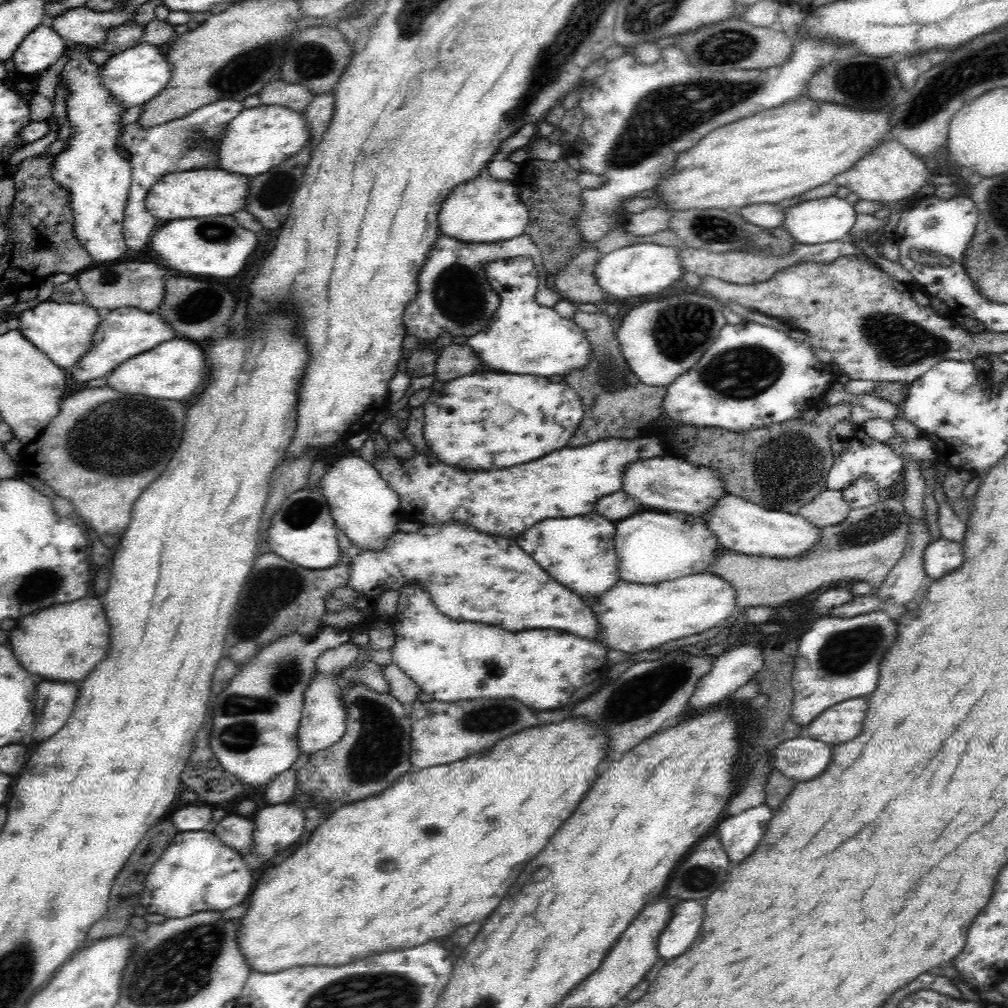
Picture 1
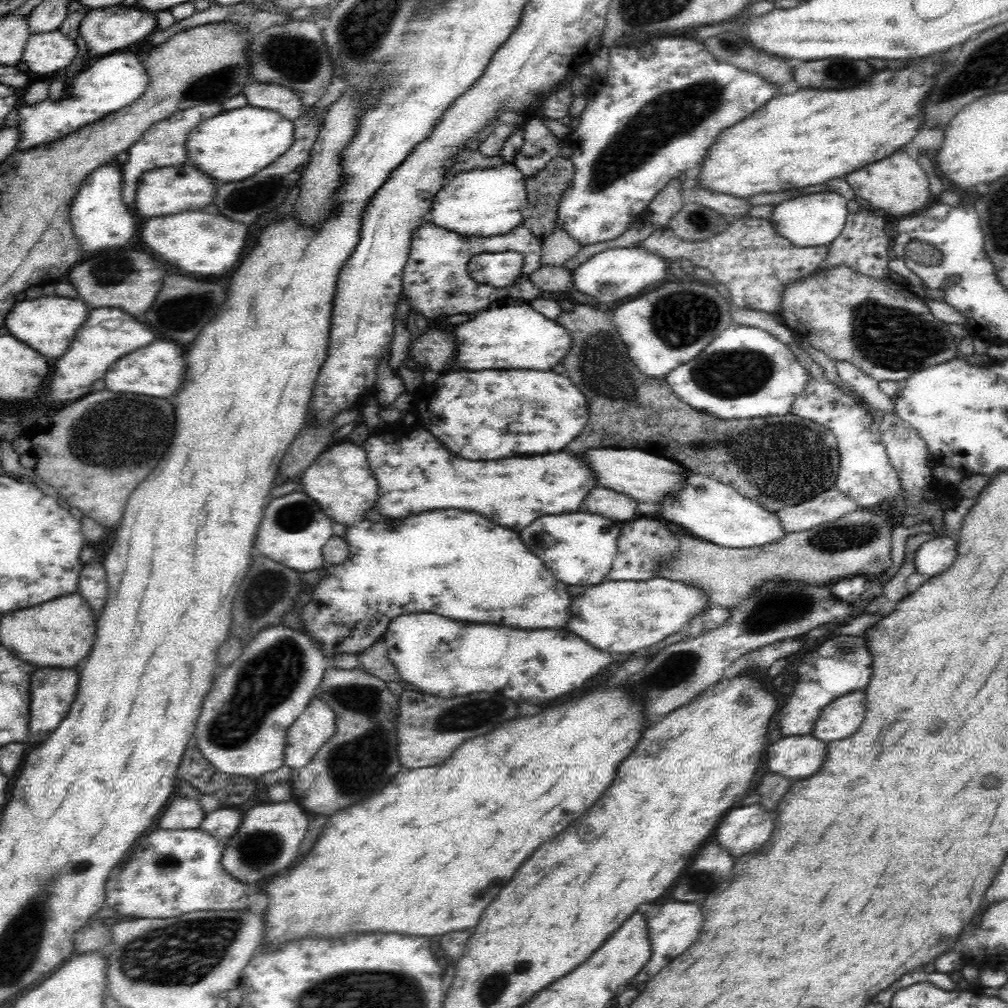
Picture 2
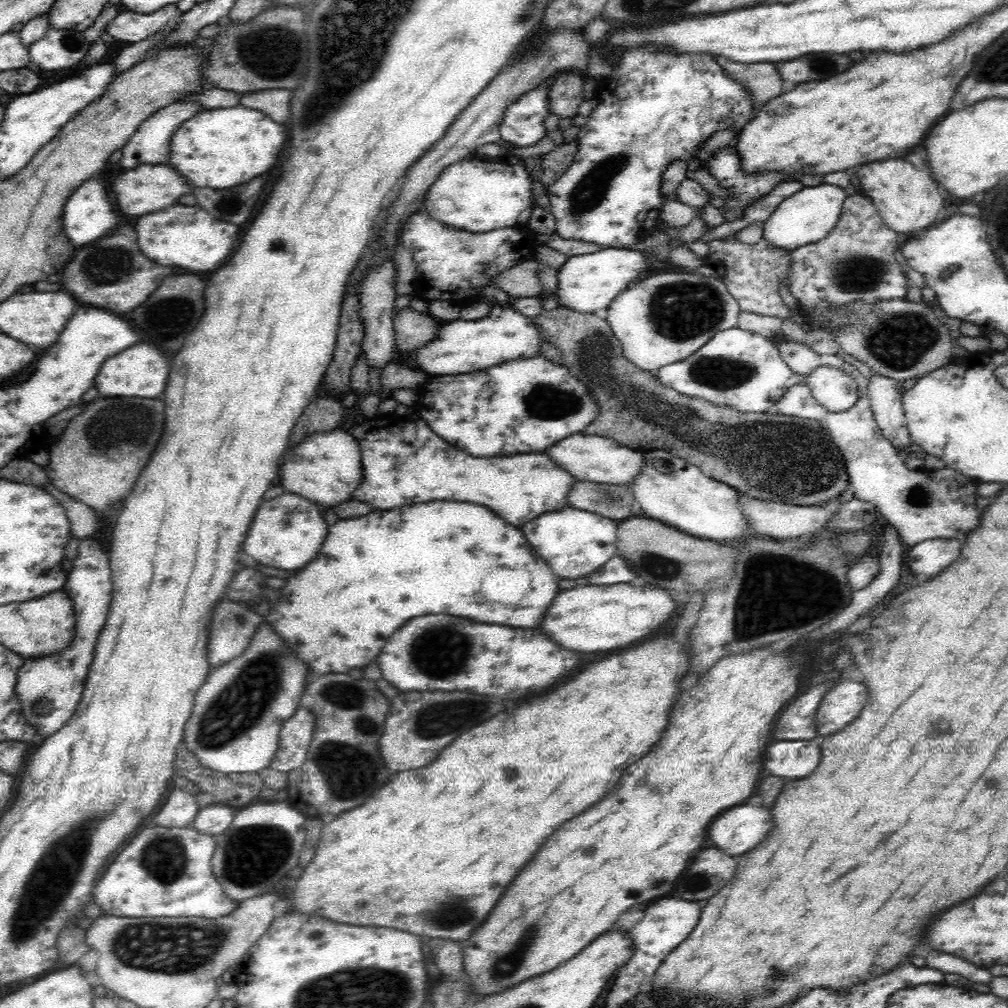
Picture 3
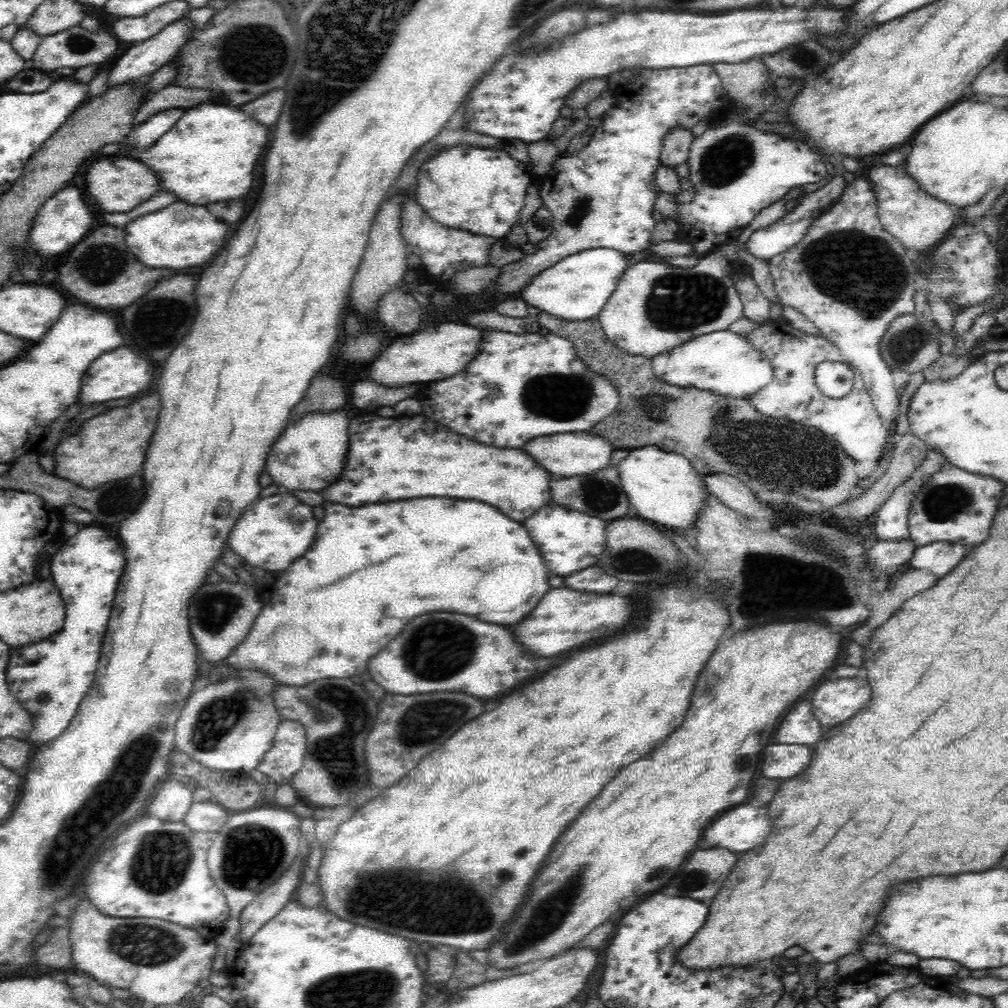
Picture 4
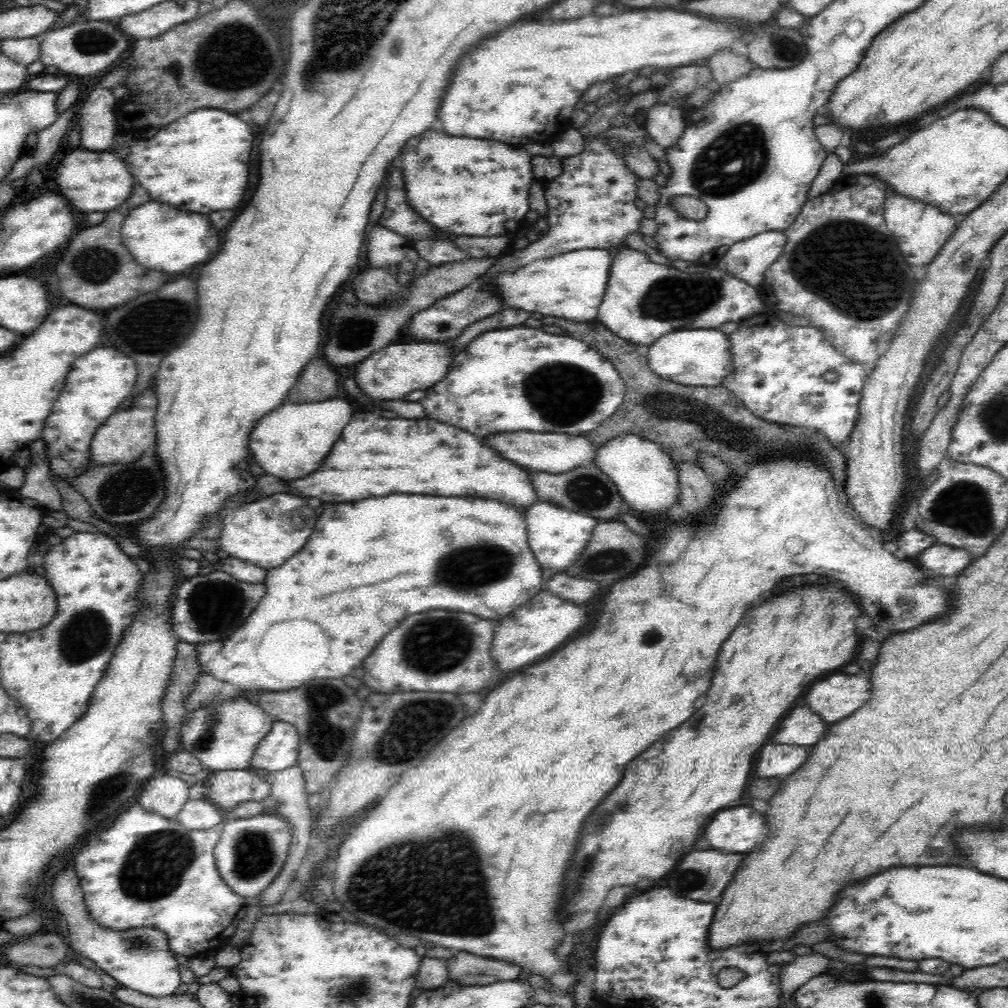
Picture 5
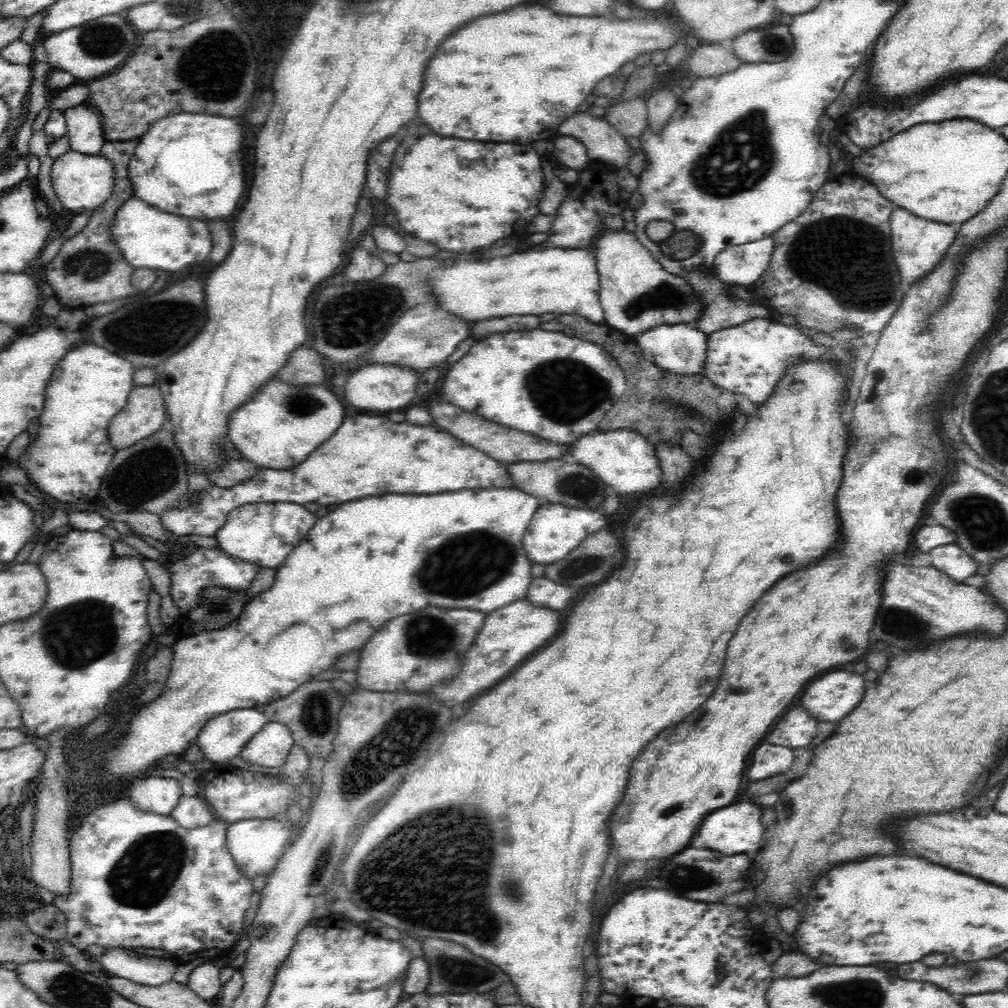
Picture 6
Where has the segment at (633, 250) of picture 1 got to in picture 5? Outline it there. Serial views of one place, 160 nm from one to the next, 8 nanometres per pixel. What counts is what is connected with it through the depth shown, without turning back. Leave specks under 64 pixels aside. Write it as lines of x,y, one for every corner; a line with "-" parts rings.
580,249
564,253
556,258
546,258
532,262
516,272
502,274
498,284
498,294
506,308
520,308
526,312
540,312
545,320
548,316
558,316
574,322
586,322
596,318
598,306
602,304
612,266
611,251
606,249

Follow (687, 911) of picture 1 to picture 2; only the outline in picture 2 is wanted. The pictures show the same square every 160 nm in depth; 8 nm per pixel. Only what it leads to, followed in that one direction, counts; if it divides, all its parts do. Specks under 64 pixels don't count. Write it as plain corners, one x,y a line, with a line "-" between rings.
668,902
668,904
664,904
660,914
648,920
648,934
650,934
650,942
652,942
652,952
654,954
652,954
650,962
644,966
644,970
636,976
636,980
632,984
650,980
666,964
670,964
676,956
680,956
684,950
688,950
696,942
700,928
702,928
702,910
698,906
688,904
688,902

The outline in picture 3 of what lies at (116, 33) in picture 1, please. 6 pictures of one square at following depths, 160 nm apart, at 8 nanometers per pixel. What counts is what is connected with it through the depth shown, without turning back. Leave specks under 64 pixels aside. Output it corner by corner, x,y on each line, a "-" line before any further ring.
90,178
78,187
70,198
66,201
63,212
63,232
70,239
72,246
80,248
86,244
98,241
98,238
110,234
114,228
120,226
120,216
116,213
116,208
112,205
112,197
108,186
103,178

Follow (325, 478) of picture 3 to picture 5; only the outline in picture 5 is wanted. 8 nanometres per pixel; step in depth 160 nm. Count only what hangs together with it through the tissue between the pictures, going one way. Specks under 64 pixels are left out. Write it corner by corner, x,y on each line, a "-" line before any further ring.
328,399
322,402
284,404
259,420
258,428
252,431
249,448
254,461
267,475
286,483
316,472
324,458
338,442
344,426
352,418
352,408
344,400

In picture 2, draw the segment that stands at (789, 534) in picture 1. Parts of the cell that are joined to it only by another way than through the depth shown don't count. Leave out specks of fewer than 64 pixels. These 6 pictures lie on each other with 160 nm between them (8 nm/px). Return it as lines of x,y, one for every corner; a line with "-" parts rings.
688,470
685,485
675,497
665,498
660,504
662,520
695,539
710,542
728,549
762,548
770,543
782,542
788,533
780,525
775,512
760,506
755,500
746,498
738,490
724,483
704,477

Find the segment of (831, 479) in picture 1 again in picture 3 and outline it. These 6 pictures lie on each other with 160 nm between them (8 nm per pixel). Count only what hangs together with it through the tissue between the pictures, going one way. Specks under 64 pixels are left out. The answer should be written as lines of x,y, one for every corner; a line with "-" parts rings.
786,340
776,342
776,345
784,362
787,362
792,372
800,375
800,378
812,374
819,366
830,366
844,371
856,381
858,400
847,411
839,413
826,411
816,402
811,388
801,380
783,394
776,402
774,410
778,410
784,416
816,420
828,430
832,442
836,443
843,457
848,475
847,488
852,489
853,498
876,507
885,523
897,531
902,544
914,547
924,540
964,538
970,530
976,528
976,522
980,522
980,510
974,506
974,502
978,498
976,486
979,482
950,467
939,471
910,470
878,429
868,394
869,377
863,368
840,354
834,356
828,353
818,354
807,344

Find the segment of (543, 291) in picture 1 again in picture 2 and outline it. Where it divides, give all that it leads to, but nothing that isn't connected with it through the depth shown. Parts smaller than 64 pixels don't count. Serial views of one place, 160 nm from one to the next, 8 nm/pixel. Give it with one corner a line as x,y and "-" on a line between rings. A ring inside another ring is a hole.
426,221
413,235
412,244
409,254
409,259
405,269
403,270
403,291
402,298
406,299
410,312
414,315
422,315
426,321
432,323
437,321
442,316
452,316
453,314
467,314
471,321
478,313
486,310
498,301
499,298
521,298
524,301
533,301
541,297
542,290
531,281
531,274
535,273
541,264
541,240
536,238
530,232
528,227
518,225
511,233
491,236
488,238
462,236
436,226
433,223
428,224
-
503,252
518,252
525,256
524,266
521,270
521,277
517,280
517,285
505,289
496,288
490,285
481,285
469,276
467,269
468,263
472,257
482,253
503,253

